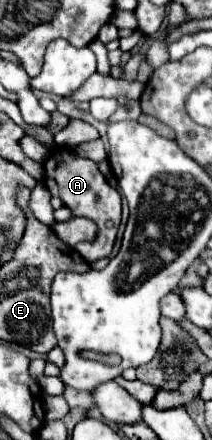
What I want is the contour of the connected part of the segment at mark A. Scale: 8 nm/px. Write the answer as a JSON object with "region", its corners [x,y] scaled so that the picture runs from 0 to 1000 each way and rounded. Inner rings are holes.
{"region":[[[259,334],[241,339],[222,366],[203,370],[212,384],[212,420],[241,434],[250,448],[278,448],[363,493],[420,493],[467,511],[458,543],[439,552],[373,552],[363,570],[410,598],[439,598],[476,584],[505,584],[533,566],[542,534],[571,507],[571,443],[552,430],[533,430],[505,407],[458,384],[458,370],[373,357],[335,339]]]}

